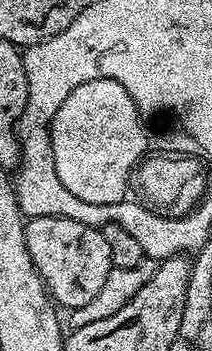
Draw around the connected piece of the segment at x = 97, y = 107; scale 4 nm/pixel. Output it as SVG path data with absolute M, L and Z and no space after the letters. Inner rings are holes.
M90 79L89 82L74 87L58 107L51 123L54 169L57 170L61 184L83 202L93 205L119 204L126 199L134 170L144 155L143 145L138 141L142 134L136 104L125 86L116 79Z

